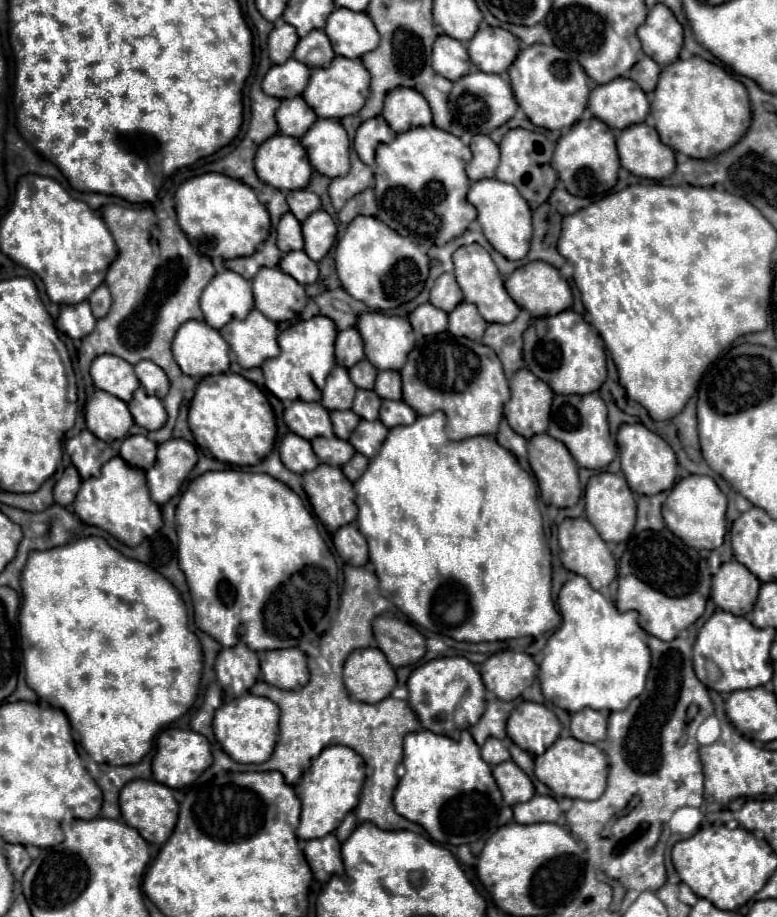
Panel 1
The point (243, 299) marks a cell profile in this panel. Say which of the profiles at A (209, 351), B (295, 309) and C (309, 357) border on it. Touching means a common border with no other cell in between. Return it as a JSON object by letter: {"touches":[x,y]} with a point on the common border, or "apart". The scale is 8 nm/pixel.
{"A":{"touches":[211,326]},"B":{"touches":[252,294]},"C":"apart"}

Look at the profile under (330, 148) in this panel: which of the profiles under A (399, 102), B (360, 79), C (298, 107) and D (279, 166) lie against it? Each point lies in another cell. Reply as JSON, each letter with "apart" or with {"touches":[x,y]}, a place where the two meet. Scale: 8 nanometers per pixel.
{"A":"apart","B":{"touches":[328,118]},"C":{"touches":[309,128]},"D":{"touches":[306,154]}}

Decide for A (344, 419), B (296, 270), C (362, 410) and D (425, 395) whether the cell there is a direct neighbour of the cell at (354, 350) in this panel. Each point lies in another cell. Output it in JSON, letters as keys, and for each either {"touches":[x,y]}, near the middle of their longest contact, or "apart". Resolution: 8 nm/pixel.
{"A":"apart","B":"apart","C":"apart","D":"apart"}

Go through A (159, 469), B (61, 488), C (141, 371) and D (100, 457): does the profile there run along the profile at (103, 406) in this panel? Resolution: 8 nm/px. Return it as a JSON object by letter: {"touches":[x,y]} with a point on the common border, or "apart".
{"A":"apart","B":"apart","C":"apart","D":{"touches":[97,436]}}

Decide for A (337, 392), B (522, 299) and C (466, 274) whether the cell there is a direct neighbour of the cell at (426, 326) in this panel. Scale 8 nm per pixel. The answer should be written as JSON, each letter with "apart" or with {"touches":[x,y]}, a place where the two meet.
{"A":"apart","B":"apart","C":"apart"}

